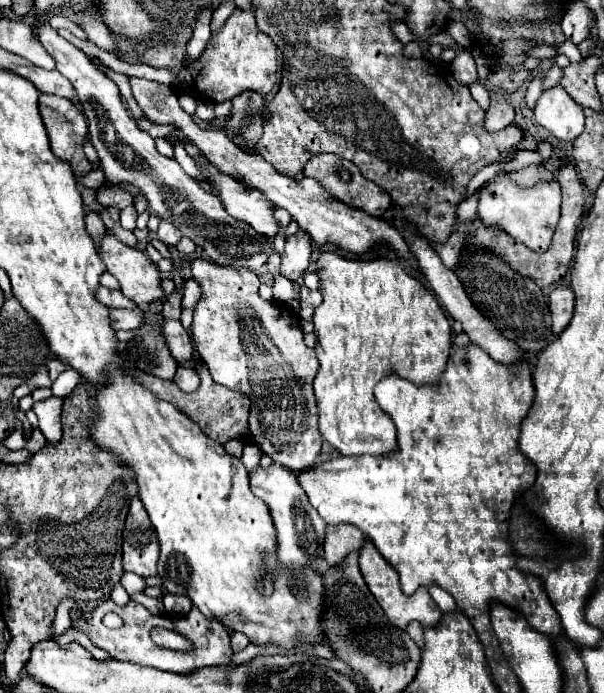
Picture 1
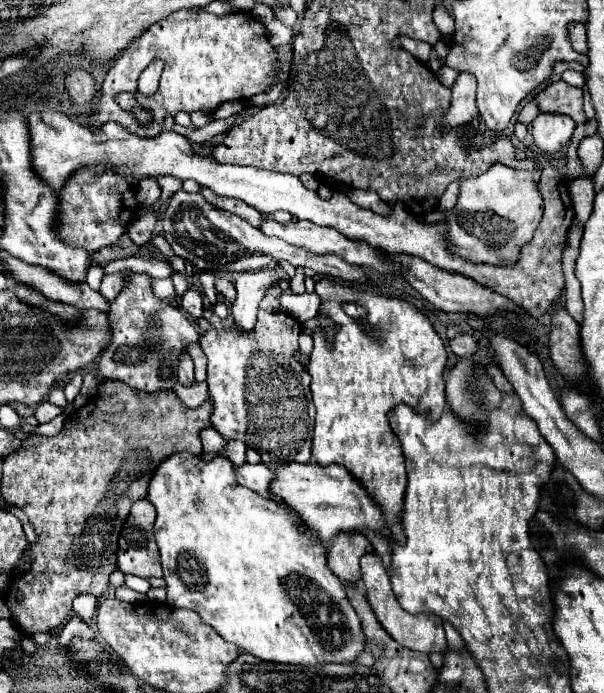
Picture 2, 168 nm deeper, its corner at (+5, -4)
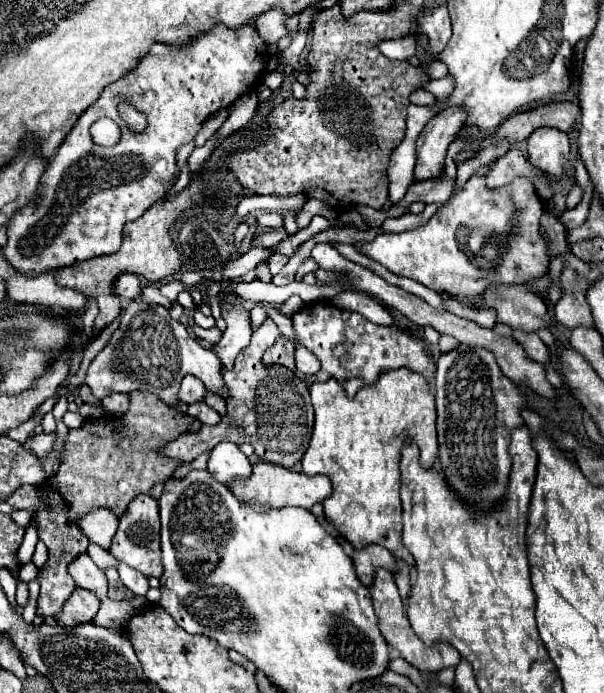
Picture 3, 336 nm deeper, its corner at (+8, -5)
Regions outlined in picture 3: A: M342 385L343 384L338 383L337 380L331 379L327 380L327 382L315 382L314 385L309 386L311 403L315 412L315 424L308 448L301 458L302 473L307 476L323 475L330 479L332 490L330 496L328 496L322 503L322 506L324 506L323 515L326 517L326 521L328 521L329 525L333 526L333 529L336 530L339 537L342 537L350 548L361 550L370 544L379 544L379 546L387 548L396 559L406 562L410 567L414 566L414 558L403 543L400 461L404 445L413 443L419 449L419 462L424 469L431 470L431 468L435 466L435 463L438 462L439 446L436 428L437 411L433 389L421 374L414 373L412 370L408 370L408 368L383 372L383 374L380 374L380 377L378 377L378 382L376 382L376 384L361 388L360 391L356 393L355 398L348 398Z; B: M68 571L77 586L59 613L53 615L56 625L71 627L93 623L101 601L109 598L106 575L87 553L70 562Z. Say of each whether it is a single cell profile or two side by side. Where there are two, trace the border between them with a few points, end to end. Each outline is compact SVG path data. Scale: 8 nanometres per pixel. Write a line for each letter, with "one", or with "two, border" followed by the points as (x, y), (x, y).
A: one
B: two, border (77, 585), (89, 589), (100, 601)

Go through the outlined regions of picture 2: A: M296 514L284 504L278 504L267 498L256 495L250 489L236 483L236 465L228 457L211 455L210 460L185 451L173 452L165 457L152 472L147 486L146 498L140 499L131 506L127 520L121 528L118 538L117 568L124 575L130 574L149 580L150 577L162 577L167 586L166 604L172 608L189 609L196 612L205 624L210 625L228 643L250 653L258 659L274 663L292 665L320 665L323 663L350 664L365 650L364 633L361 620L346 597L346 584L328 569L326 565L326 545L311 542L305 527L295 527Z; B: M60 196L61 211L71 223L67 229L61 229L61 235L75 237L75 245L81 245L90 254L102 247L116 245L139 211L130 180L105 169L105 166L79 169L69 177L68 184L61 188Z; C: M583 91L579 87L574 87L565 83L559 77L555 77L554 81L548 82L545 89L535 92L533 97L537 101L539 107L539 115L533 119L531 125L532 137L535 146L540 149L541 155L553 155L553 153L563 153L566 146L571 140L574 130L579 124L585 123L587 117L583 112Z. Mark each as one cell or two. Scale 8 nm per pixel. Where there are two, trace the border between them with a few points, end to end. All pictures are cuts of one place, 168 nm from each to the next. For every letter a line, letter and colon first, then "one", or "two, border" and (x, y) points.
A: two, border (146, 497), (155, 511), (152, 530), (159, 554), (162, 576)
B: one
C: two, border (540, 112), (560, 112), (567, 115), (577, 126)

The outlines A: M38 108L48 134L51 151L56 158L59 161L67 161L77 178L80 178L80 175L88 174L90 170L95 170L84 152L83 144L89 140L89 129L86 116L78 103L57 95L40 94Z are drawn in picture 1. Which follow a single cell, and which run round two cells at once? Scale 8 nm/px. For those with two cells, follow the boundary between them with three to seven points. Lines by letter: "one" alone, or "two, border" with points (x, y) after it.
A: one

